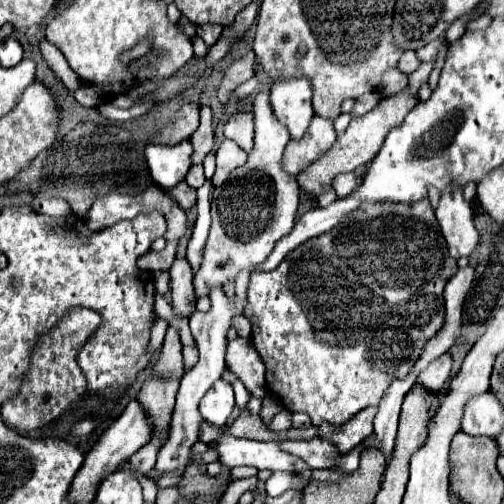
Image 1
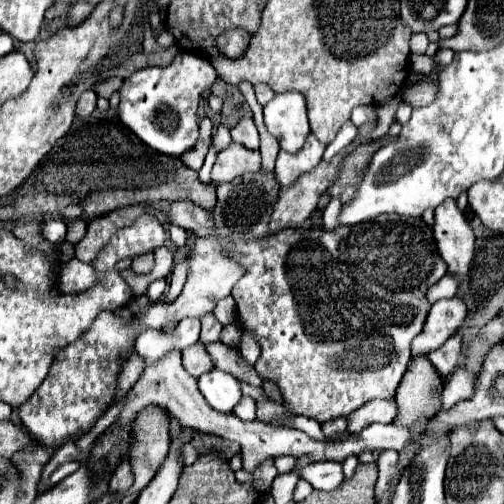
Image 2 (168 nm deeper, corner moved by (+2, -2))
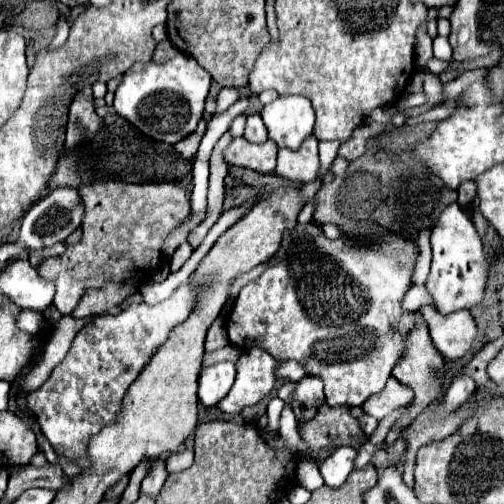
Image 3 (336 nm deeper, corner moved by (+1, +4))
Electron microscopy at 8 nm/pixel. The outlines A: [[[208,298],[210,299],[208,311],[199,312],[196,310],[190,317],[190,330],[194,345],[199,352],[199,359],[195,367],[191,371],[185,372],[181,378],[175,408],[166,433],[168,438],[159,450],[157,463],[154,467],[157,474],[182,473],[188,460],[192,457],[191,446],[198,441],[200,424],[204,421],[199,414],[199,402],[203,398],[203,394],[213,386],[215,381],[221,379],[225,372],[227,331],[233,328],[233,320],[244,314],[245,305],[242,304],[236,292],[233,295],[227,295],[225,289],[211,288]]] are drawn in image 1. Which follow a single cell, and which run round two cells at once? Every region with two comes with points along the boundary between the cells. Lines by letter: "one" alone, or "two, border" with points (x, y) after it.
A: one

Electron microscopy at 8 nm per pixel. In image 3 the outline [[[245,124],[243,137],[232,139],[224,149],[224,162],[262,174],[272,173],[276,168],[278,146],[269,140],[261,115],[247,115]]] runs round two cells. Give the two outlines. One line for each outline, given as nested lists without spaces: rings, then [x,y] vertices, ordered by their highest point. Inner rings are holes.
[[[253,114],[246,117],[246,128],[244,129],[244,138],[252,143],[265,143],[268,138],[266,127],[261,119],[261,115]]]
[[[244,136],[230,141],[223,151],[224,162],[228,166],[243,167],[258,173],[272,173],[276,168],[278,146],[271,140],[252,143]]]

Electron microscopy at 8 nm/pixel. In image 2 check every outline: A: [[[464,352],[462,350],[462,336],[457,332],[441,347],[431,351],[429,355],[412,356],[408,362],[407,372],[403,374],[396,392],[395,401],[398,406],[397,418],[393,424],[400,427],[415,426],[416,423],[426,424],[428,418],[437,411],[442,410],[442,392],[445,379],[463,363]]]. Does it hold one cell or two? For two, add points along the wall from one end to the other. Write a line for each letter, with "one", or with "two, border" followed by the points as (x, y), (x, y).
A: two, border (427, 355), (429, 362), (444, 379)

